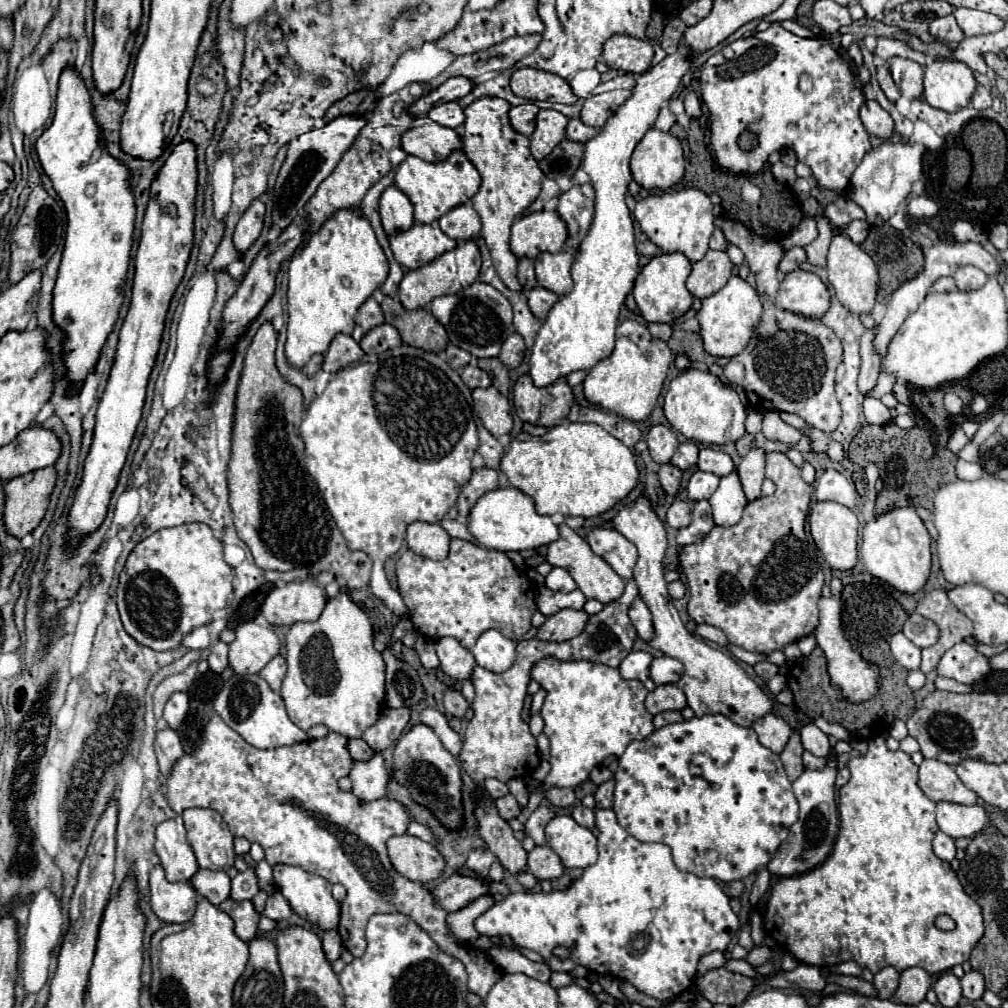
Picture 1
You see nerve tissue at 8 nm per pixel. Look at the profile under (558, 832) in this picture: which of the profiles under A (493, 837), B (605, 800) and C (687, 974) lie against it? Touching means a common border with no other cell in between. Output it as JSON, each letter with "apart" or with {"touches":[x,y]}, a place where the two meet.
{"A":"apart","B":"apart","C":{"touches":[597,851]}}

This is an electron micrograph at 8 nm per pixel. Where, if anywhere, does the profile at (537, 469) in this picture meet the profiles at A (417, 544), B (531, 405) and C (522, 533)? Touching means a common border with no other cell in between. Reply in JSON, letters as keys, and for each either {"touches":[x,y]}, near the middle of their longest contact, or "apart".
{"A":"apart","B":{"touches":[558,423]},"C":{"touches":[532,500]}}

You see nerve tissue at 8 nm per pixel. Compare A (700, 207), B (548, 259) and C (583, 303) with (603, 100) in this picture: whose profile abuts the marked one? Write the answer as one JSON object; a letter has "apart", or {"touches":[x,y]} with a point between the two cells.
{"A":"apart","B":"apart","C":{"touches":[615,110]}}

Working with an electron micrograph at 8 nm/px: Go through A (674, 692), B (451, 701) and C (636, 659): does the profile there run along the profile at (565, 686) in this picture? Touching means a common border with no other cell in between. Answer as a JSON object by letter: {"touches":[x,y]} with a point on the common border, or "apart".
{"A":{"touches":[645,706]},"B":"apart","C":{"touches":[627,679]}}

